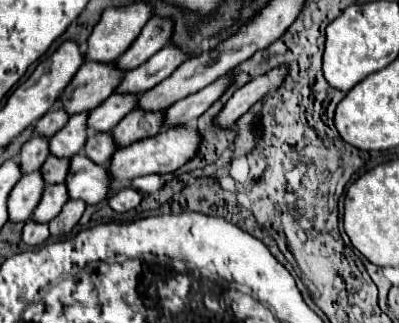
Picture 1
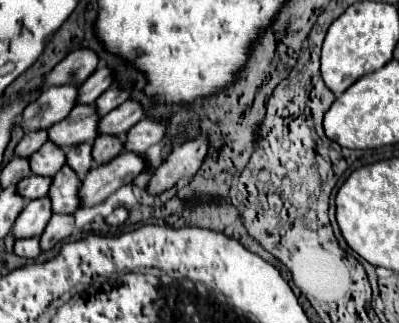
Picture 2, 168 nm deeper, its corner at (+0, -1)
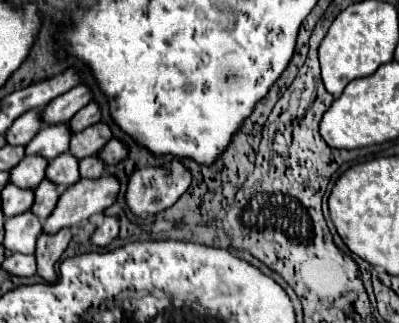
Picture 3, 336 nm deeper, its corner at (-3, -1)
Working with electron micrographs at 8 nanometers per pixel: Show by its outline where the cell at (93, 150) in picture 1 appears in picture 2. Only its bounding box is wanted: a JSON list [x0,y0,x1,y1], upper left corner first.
[67,144,93,178]

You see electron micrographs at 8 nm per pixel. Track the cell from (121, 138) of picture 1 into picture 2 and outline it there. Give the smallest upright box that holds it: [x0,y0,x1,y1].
[93,134,125,164]

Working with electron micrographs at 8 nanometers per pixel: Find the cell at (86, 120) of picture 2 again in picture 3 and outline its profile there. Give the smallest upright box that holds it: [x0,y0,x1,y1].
[26,124,72,160]

